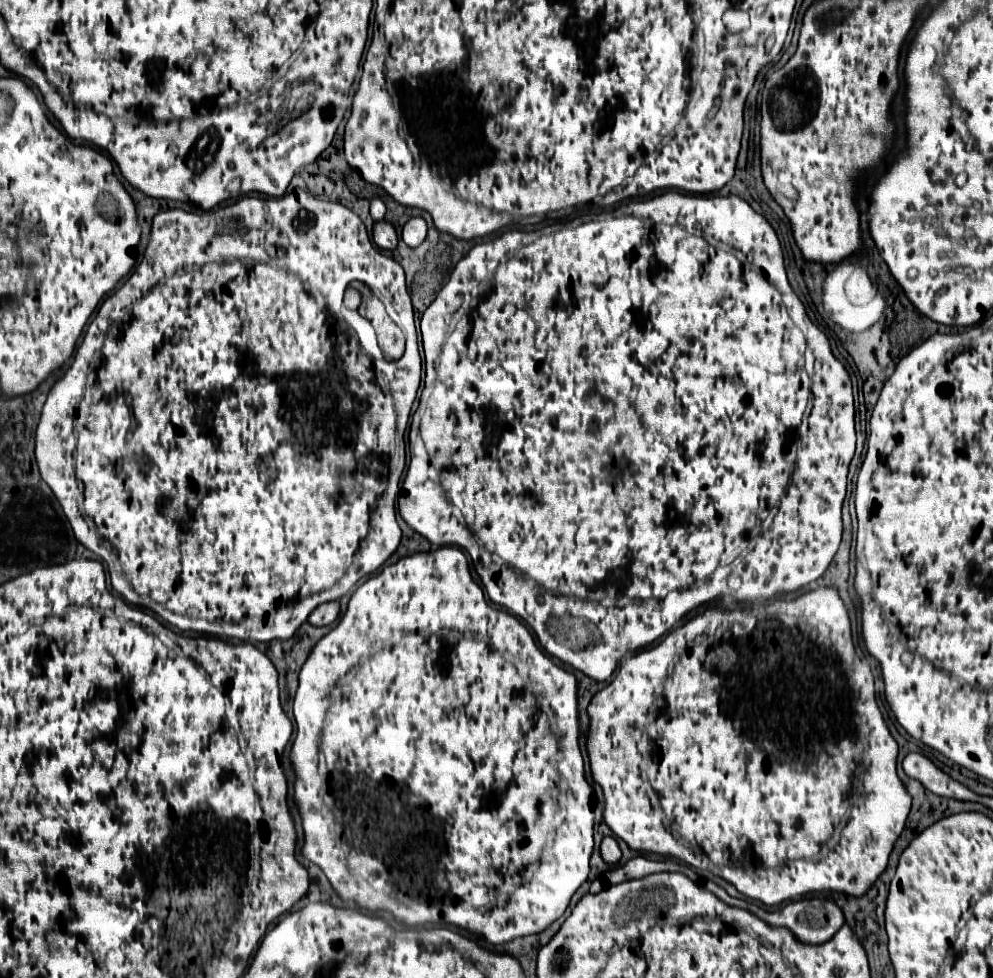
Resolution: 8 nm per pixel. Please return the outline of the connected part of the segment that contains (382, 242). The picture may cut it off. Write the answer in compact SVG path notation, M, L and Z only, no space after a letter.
M375 221L373 225L373 241L381 249L395 249L397 247L397 233L395 227L387 221Z

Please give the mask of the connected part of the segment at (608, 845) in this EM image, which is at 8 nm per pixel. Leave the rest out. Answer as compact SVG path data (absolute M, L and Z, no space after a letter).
M605 837L601 841L601 857L607 861L607 863L617 863L621 859L621 849L619 849L619 843L613 839L613 837Z

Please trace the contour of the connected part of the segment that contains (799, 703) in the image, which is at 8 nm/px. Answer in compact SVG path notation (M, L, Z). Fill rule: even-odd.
M817 587L809 593L803 593L799 595L797 599L793 601L769 601L765 605L751 605L747 609L735 609L735 611L725 611L725 609L719 609L719 607L713 607L713 609L707 609L703 611L701 615L689 619L685 625L681 625L679 629L671 631L663 641L659 641L657 645L653 647L647 647L647 649L641 649L633 655L629 655L627 659L621 661L617 673L615 673L615 679L605 687L601 689L591 705L589 705L589 717L591 717L591 727L589 727L589 739L587 739L587 751L589 751L589 761L591 761L591 773L593 773L593 779L603 787L603 795L605 795L605 811L603 811L603 817L605 817L605 823L611 827L611 831L621 837L631 849L635 851L649 851L649 853L659 853L659 855L667 855L667 857L677 857L681 861L685 861L687 865L695 867L695 869L705 869L705 871L711 871L713 875L719 875L723 877L725 881L729 881L731 885L735 885L743 895L751 897L751 899L757 899L769 907L775 907L775 905L783 905L787 901L795 901L795 899L801 899L803 895L807 893L813 893L813 891L841 891L841 893L847 893L847 895L853 895L853 897L859 897L863 893L869 891L869 887L875 883L875 879L885 871L887 867L887 859L889 859L889 853L893 849L893 843L897 841L897 837L901 835L903 827L905 827L905 819L911 811L911 797L907 795L905 791L905 785L899 781L897 777L897 743L895 739L889 735L889 729L881 717L881 711L875 703L875 695L873 691L865 691L865 687L859 687L857 685L857 679L855 679L855 665L859 665L859 659L857 659L857 653L855 653L855 647L853 647L853 641L851 641L851 625L849 625L849 615L847 615L847 609L843 605L843 601L839 599L837 595L837 589L833 587ZM859 793L857 801L851 805L851 795Z

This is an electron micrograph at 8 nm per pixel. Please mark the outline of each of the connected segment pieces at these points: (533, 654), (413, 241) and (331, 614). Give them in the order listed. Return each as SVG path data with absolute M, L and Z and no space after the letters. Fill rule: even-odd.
M439 547L437 551L413 553L401 557L397 563L385 565L381 573L369 577L351 595L347 611L343 613L337 627L331 629L317 643L317 647L311 649L299 673L299 689L295 695L293 711L297 723L297 737L293 741L289 757L295 771L293 799L303 821L303 837L305 837L301 855L307 861L315 863L327 875L335 893L343 901L355 901L357 907L367 911L389 911L395 917L395 921L401 921L409 927L439 923L441 919L449 925L463 927L465 931L483 937L483 941L491 945L501 945L517 937L541 933L565 913L573 893L581 887L581 883L589 875L589 859L595 845L593 841L595 815L591 809L593 787L585 779L585 763L579 749L577 679L573 673L567 673L563 667L555 665L547 655L543 655L543 651L535 645L525 625L521 625L507 611L495 609L485 601L481 587L471 579L469 563L461 549ZM539 697L545 697L543 707L537 707ZM319 747L325 755L327 771L337 781L333 785L329 785L329 781L319 777ZM335 849L343 851L347 859Z
M411 217L411 219L405 223L403 233L401 233L403 241L405 241L409 247L419 247L419 245L423 243L425 235L427 235L427 223L425 223L423 217Z
M329 601L329 603L321 603L311 615L309 615L309 623L313 627L323 627L323 625L331 625L335 619L339 617L339 601Z

